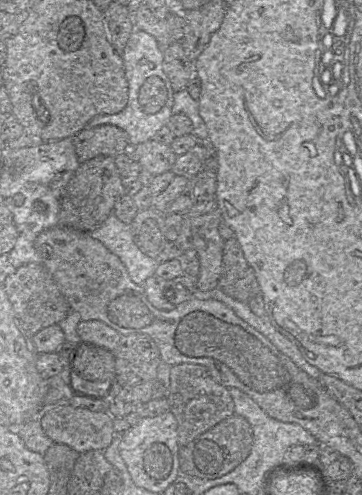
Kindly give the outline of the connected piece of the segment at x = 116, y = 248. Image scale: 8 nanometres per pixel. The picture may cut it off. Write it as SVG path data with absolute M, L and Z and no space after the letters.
M113 213L109 215L99 228L90 234L121 260L134 283L143 285L147 278L155 275L159 260L147 256L138 248L133 241L130 224L123 223Z

